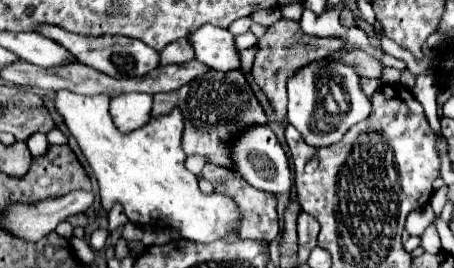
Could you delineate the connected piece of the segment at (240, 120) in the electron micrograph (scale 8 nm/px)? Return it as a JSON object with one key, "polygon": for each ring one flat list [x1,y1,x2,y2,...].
{"polygon":[[230,70,230,72,208,72,200,78,194,78,186,86,154,96,152,106,152,118,170,114,174,106,180,108,184,114,184,134,182,134,182,150,190,154,204,156,210,164,234,168,230,158,230,142,240,134,240,130,246,130,248,126,262,126,268,124,268,118,256,100,246,76,242,70]]}

